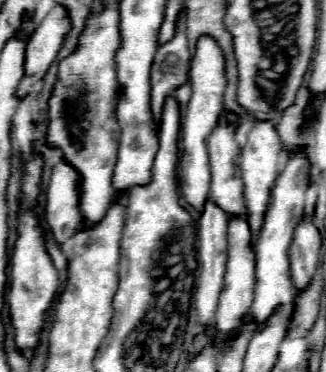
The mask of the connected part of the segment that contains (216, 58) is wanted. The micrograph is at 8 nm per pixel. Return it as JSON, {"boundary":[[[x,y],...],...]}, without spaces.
{"boundary":[[[200,35],[196,53],[190,61],[190,85],[192,85],[192,99],[188,103],[188,111],[182,123],[182,155],[180,155],[180,189],[186,201],[196,209],[202,211],[204,201],[208,199],[210,187],[210,167],[208,167],[208,147],[206,137],[214,129],[222,109],[224,109],[224,89],[226,89],[226,63],[224,53],[214,37]]]}

